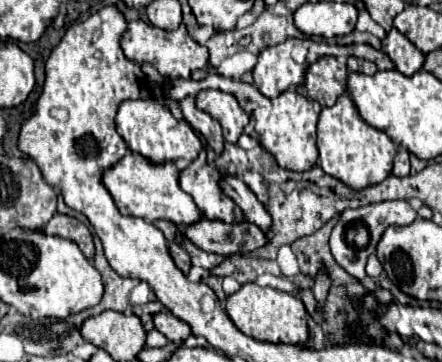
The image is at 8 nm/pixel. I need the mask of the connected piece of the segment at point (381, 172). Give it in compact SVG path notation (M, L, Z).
M342 93L332 107L324 107L320 111L316 145L318 145L318 165L328 175L340 179L342 183L358 191L384 181L392 173L392 159L398 151L396 143L386 133L362 121L348 93Z

